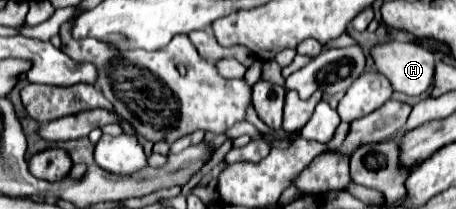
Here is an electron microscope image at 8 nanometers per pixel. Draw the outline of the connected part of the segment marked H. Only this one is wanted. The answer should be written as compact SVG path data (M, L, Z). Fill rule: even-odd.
M388 41L372 49L374 63L386 75L394 91L406 95L422 95L434 83L436 57L416 43Z

